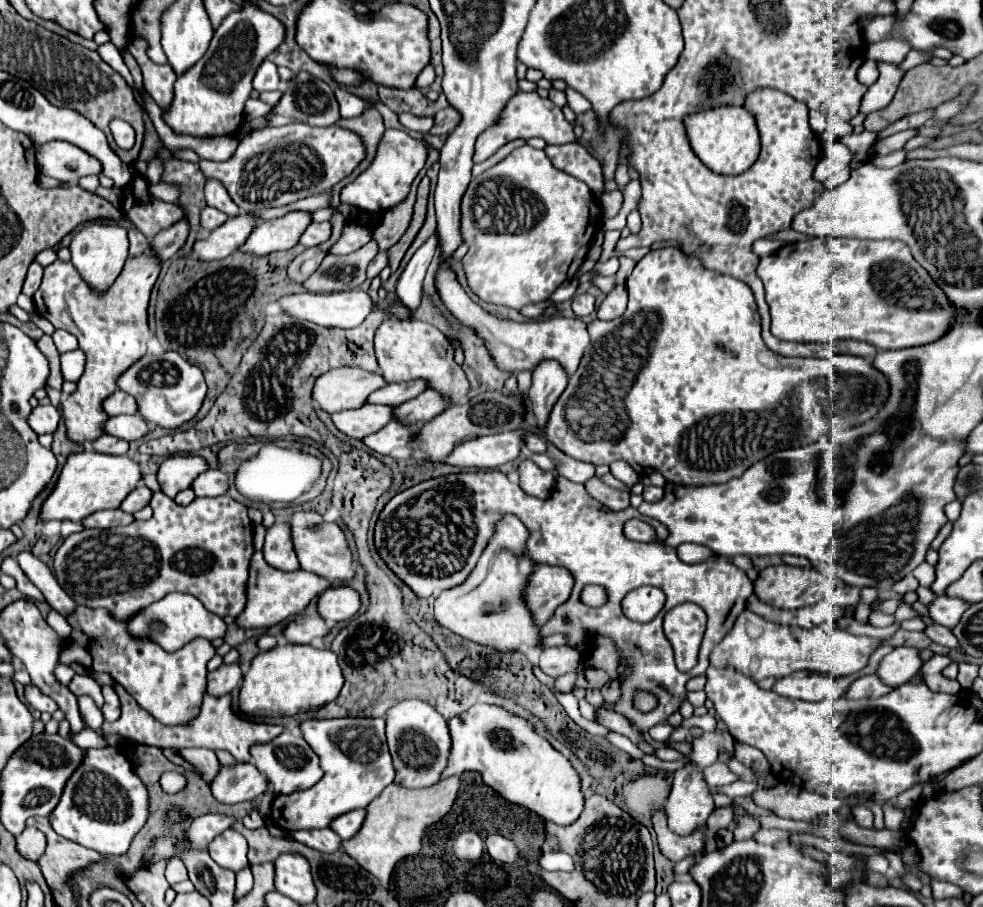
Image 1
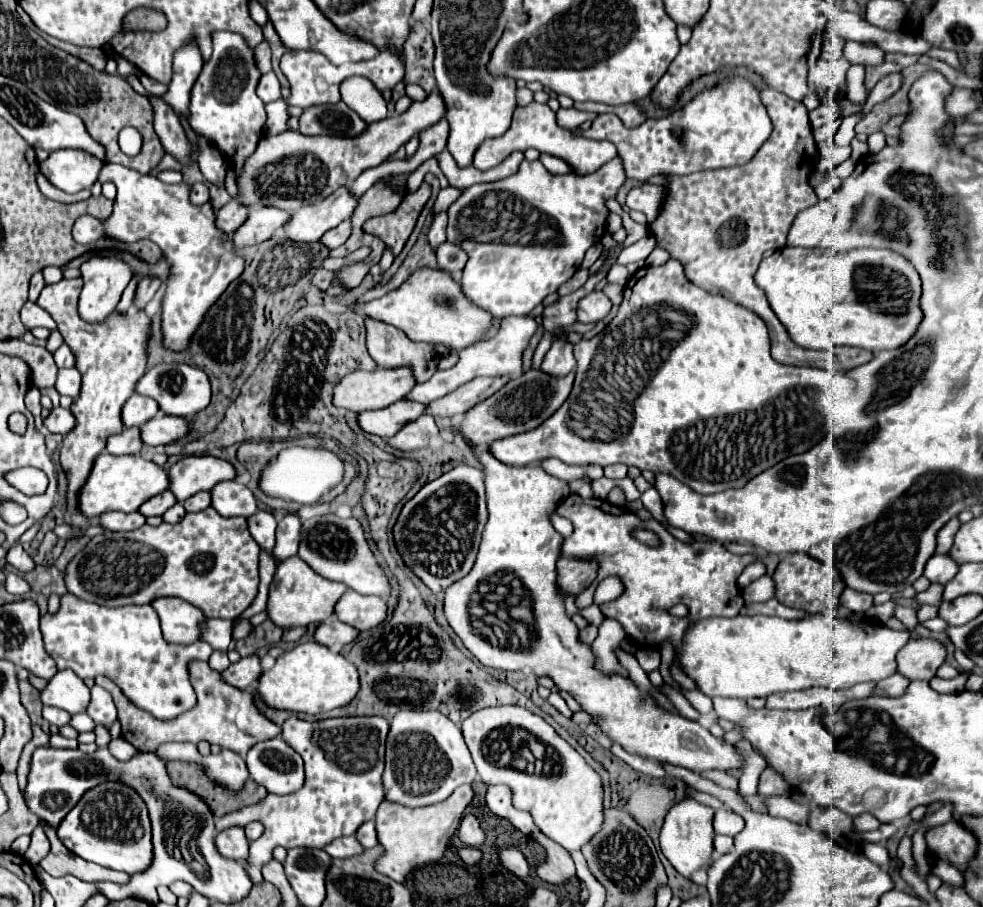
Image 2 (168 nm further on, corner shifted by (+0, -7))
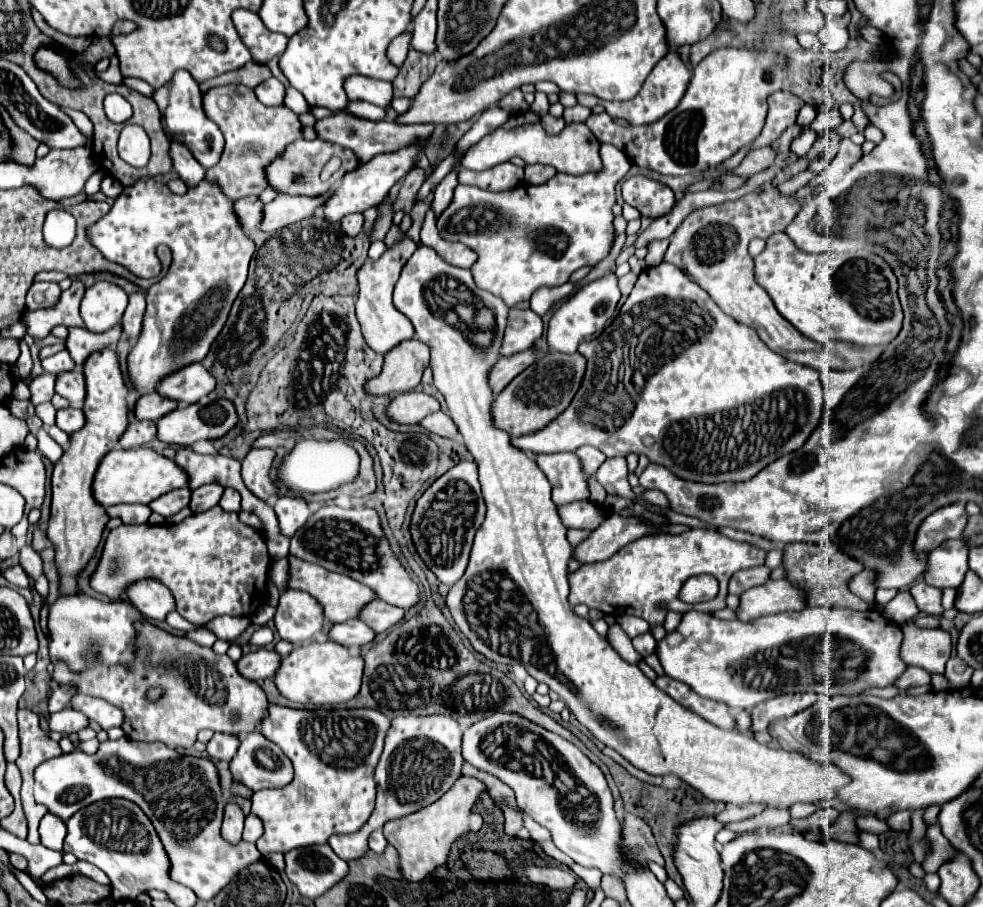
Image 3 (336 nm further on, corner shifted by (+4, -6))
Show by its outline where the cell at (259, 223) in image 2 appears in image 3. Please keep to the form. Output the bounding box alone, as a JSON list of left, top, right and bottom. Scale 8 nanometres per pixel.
[260,195,326,233]

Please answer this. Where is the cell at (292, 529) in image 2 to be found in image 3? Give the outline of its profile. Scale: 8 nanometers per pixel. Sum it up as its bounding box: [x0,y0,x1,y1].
[274,497,310,537]

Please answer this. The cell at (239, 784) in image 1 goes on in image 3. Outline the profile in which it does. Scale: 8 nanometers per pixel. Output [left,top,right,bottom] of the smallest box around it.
[208,733,238,761]

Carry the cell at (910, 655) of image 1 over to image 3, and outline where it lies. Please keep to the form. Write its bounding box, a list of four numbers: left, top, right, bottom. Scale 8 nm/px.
[902,621,952,675]

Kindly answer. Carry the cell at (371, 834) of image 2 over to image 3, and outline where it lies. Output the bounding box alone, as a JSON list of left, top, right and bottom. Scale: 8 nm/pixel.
[370,829,388,853]

